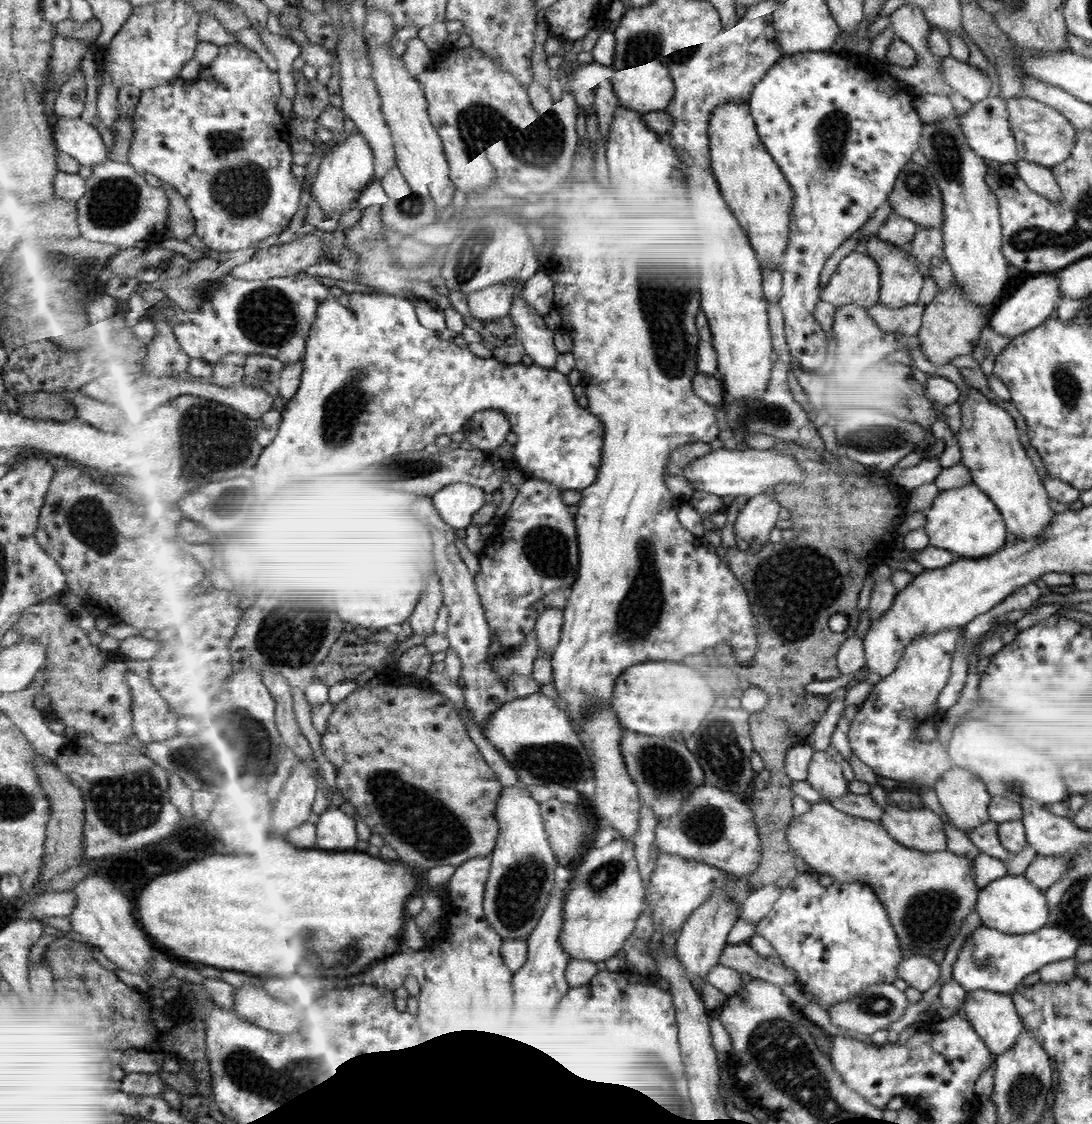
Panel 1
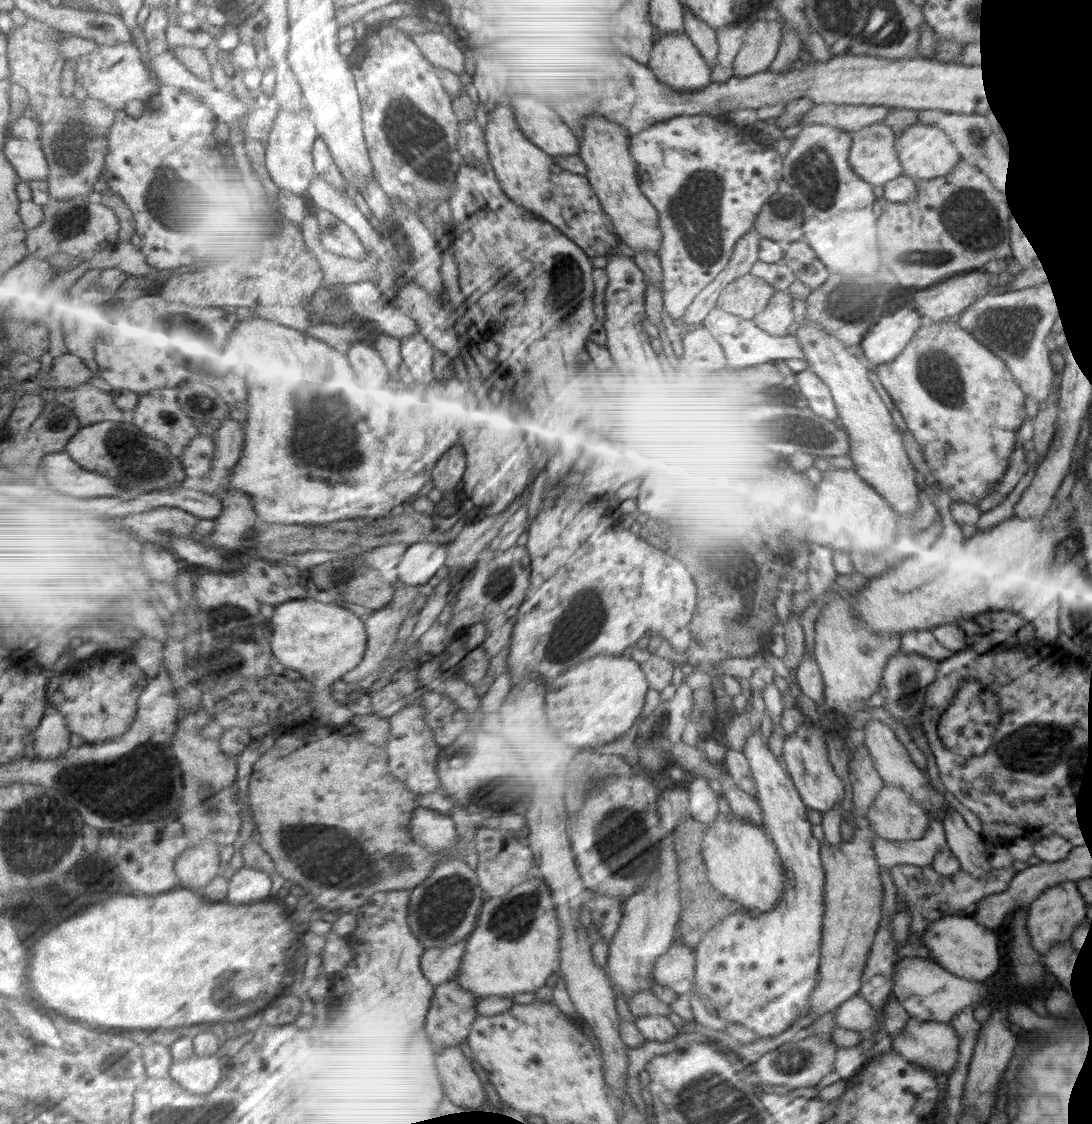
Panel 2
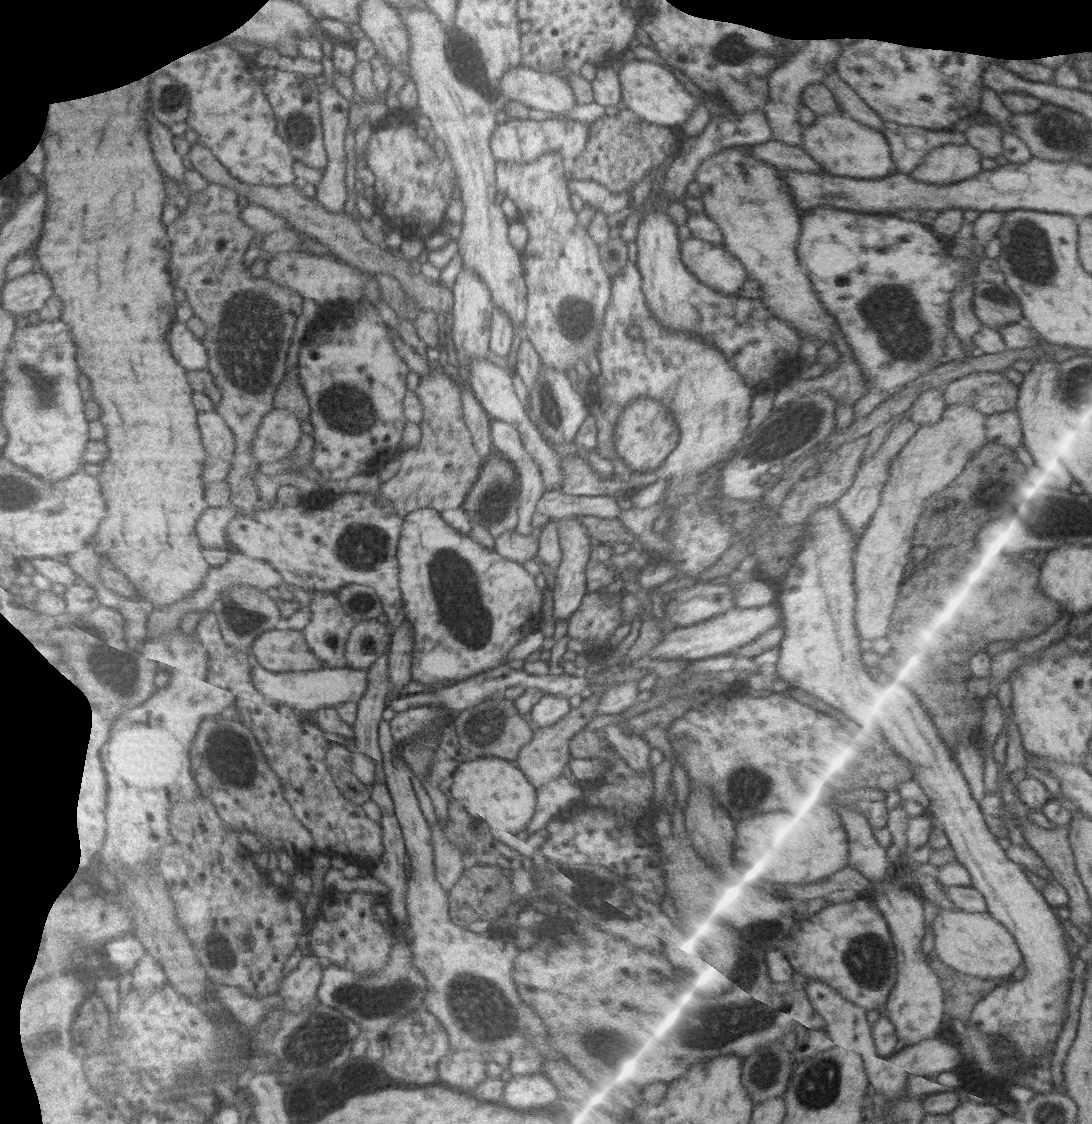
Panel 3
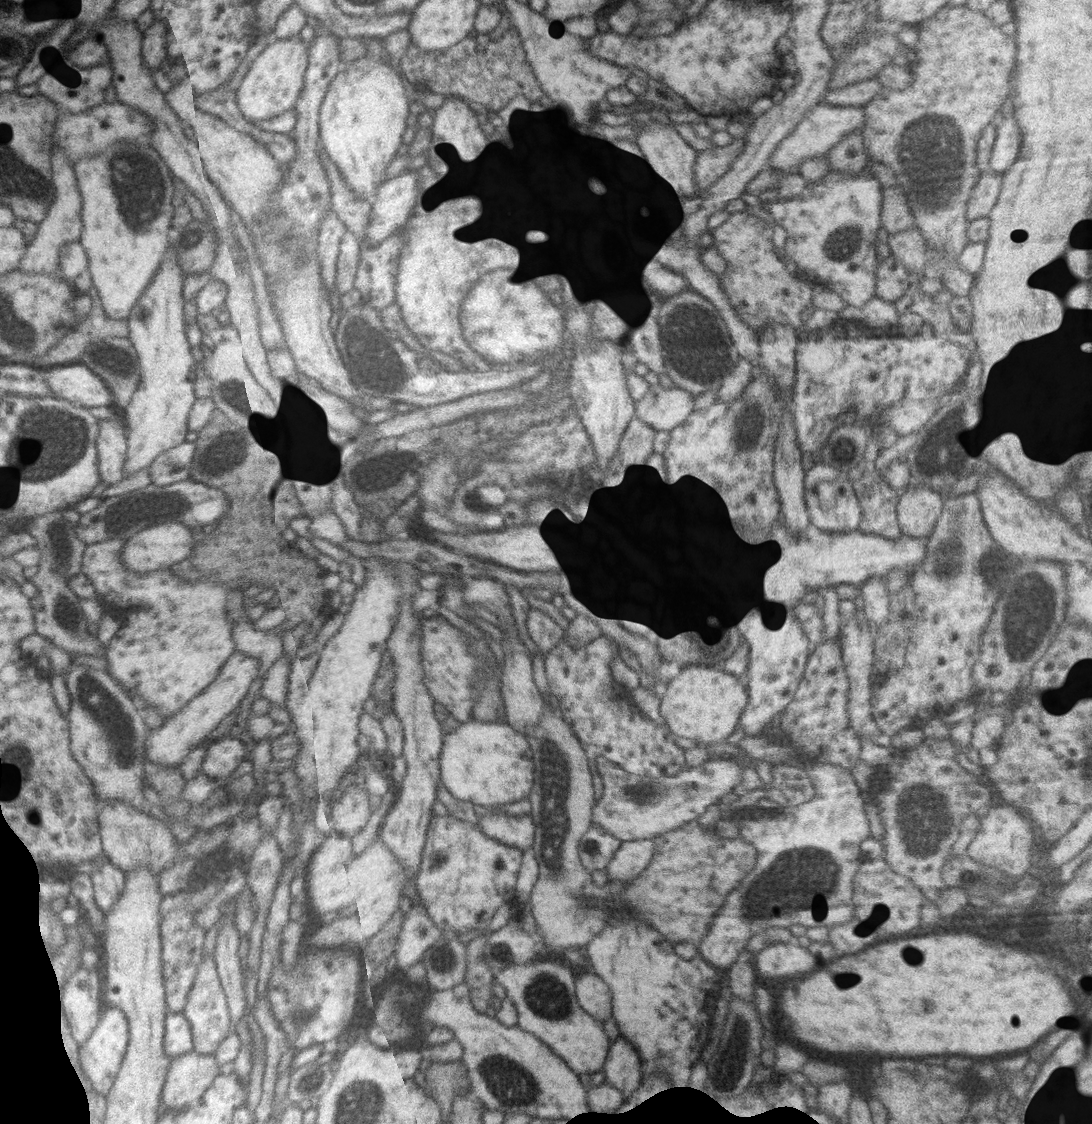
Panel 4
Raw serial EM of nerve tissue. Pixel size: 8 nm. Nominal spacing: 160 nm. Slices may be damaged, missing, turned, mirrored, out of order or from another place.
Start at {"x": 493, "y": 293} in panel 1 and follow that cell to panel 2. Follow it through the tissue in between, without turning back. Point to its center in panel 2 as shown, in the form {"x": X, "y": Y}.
{"x": 418, "y": 354}

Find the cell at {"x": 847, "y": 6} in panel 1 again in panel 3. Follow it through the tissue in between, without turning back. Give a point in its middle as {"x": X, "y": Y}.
{"x": 851, "y": 105}

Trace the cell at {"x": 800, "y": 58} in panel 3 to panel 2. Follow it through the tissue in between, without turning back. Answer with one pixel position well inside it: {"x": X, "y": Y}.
{"x": 630, "y": 34}

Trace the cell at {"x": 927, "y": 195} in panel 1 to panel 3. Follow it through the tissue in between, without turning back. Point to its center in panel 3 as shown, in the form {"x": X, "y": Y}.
{"x": 996, "y": 306}

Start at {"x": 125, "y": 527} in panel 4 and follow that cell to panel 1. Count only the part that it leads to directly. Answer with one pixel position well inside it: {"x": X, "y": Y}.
{"x": 876, "y": 441}

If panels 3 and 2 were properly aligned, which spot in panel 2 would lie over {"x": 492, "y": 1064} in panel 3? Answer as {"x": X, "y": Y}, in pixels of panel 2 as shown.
{"x": 218, "y": 871}

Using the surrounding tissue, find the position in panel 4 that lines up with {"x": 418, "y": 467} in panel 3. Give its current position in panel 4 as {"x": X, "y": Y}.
{"x": 776, "y": 303}

